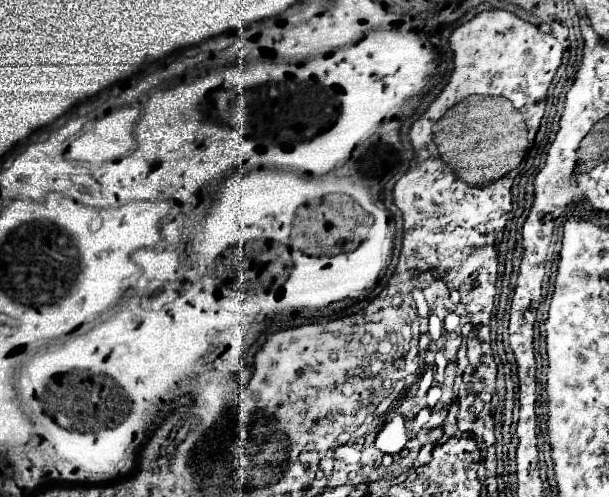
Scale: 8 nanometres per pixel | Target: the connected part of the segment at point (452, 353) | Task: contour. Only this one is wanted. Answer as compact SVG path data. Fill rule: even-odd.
M461 323L457 331L446 333L446 344L444 347L444 354L448 361L456 360L456 353L460 348L462 342L461 328L464 324Z

